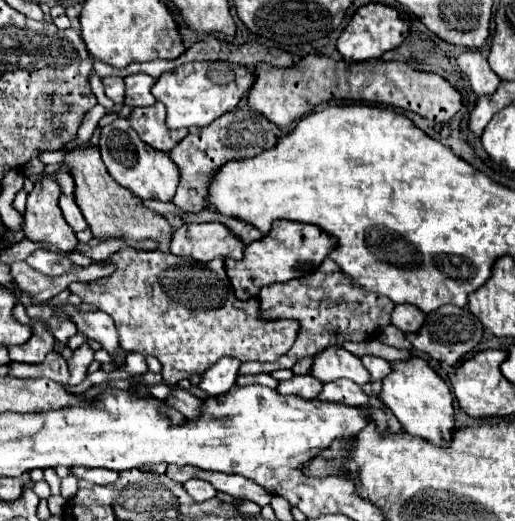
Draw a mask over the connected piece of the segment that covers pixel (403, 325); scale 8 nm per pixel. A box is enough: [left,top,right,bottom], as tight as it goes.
[392,304,426,334]

